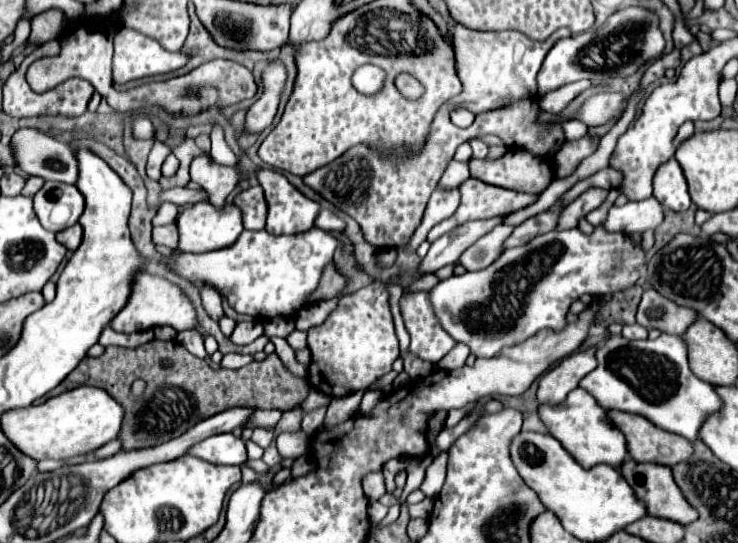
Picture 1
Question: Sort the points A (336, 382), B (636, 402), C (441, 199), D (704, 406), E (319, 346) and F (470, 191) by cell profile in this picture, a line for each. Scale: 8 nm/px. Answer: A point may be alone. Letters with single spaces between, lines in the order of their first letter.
A E
B D
C
F

